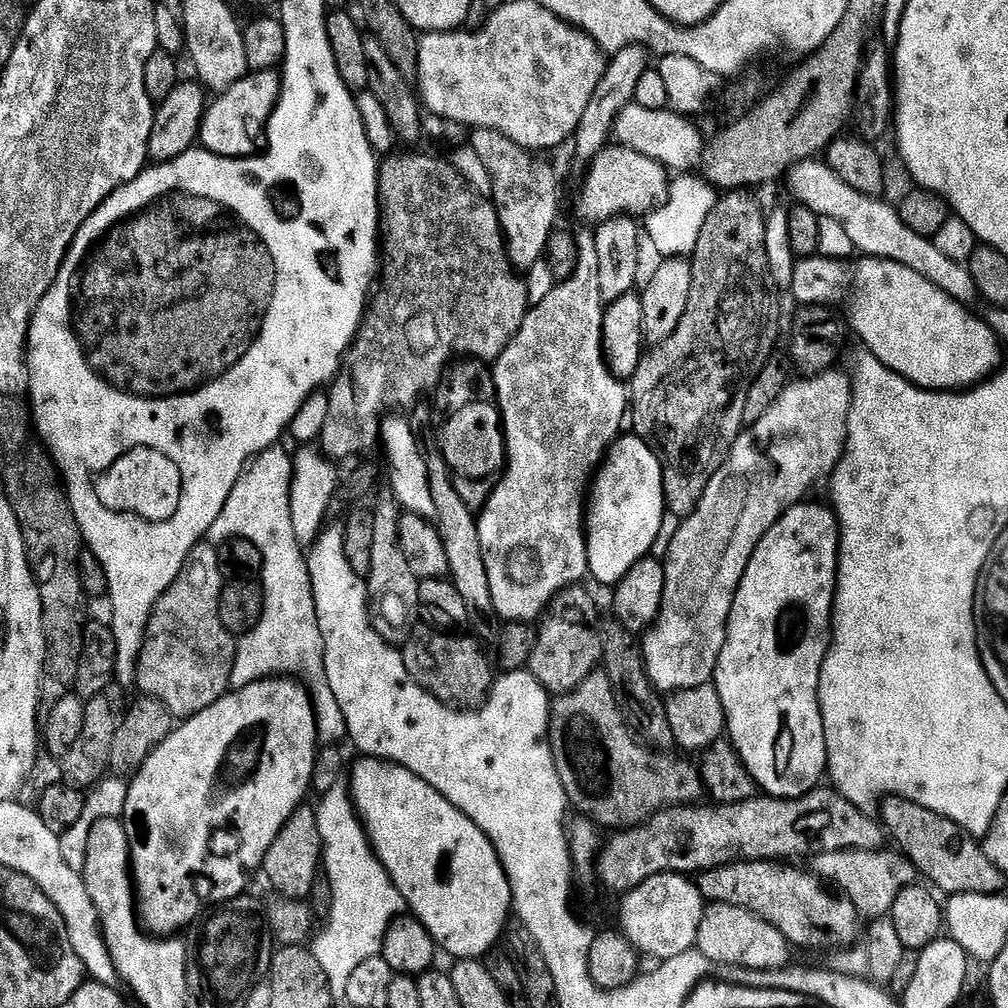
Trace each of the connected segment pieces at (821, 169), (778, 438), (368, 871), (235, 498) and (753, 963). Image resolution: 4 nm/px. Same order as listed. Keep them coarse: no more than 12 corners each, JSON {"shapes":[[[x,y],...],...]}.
{"shapes":[[[826,162],[791,165],[799,203],[843,226],[857,253],[910,266],[959,304],[967,267],[910,230],[887,199]],[[852,377],[789,382],[662,560],[657,692],[709,683],[766,530],[844,453]],[[349,785],[315,805],[328,925],[311,941],[333,997],[381,955],[406,905]],[[293,457],[249,463],[207,543],[262,550],[262,618],[230,682],[299,678],[317,741],[348,727],[326,678]],[[708,904],[695,951],[713,966],[789,967],[790,945],[742,906]]]}

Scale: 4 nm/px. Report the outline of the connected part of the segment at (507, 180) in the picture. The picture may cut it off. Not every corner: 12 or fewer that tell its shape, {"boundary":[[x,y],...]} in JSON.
{"boundary":[[478,128],[512,267],[545,259],[560,180],[535,151]]}

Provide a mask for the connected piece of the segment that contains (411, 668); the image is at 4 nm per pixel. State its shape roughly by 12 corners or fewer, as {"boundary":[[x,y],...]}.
{"boundary":[[445,631],[402,644],[413,680],[450,708],[494,683],[485,645]]}

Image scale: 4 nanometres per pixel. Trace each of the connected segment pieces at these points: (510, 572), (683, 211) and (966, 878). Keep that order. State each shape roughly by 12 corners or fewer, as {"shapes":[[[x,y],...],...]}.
{"shapes":[[[595,231],[494,361],[494,610],[589,575],[586,497],[630,412]],[[696,174],[646,217],[657,257],[688,258],[718,199]],[[885,796],[878,819],[933,889],[994,896],[1006,878],[950,818]]]}

